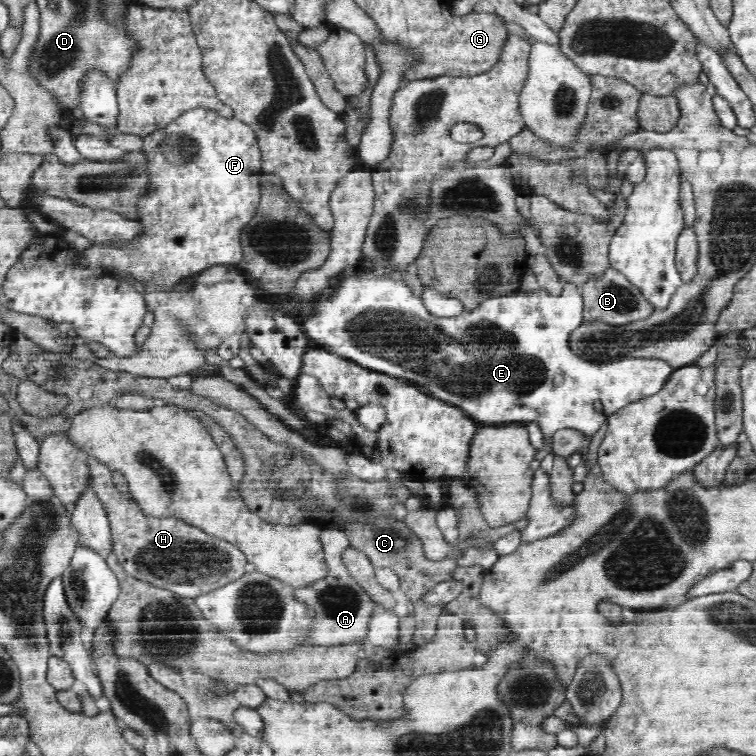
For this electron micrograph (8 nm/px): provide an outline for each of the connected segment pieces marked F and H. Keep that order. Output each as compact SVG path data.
M198 106L194 110L186 110L184 114L180 114L174 122L170 122L168 126L164 126L162 130L156 130L152 134L143 137L142 152L148 159L148 167L150 174L149 192L141 197L139 204L136 205L136 211L140 213L141 218L137 219L140 225L140 234L138 239L132 239L130 242L114 242L108 246L96 246L86 250L78 251L78 258L74 260L76 265L88 265L92 269L110 269L117 268L125 270L128 274L133 274L134 278L141 278L142 282L149 282L151 286L161 286L162 291L166 291L166 286L176 286L181 278L190 276L193 273L201 273L203 270L214 265L233 265L236 266L243 257L241 249L241 234L246 225L253 221L254 213L257 206L261 202L261 150L257 141L255 132L237 118L224 118L218 114L216 110L208 110L205 107Z
M88 458L89 478L98 500L105 507L109 520L112 552L122 568L132 578L149 582L152 586L171 590L180 597L195 599L204 593L218 590L246 574L247 558L232 542L206 534L196 526L182 522L173 515L150 518L132 500L126 500L114 488L112 471L104 462Z

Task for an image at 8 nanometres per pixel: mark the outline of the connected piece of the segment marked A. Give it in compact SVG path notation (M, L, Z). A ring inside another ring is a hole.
M336 528L321 529L319 534L322 541L325 561L329 573L320 580L294 590L294 597L314 610L314 624L310 628L308 643L317 646L341 646L347 643L367 643L368 622L374 614L374 608L380 607L370 599L364 589L348 572L342 552L350 547L350 541L344 530Z

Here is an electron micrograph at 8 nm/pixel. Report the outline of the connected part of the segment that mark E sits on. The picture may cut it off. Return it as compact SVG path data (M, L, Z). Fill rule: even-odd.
M358 272L358 274L354 274L354 276L344 278L344 280L340 282L340 288L338 288L330 298L326 298L326 300L322 298L322 300L318 302L316 314L314 314L312 318L308 317L308 320L301 319L301 326L312 344L320 344L321 348L326 348L327 351L337 354L343 359L354 361L367 369L390 374L390 376L393 377L406 378L410 384L418 384L418 388L420 388L424 394L434 394L438 399L461 407L474 422L485 422L490 426L506 424L506 422L522 422L524 424L527 424L529 421L536 422L542 431L544 441L546 441L547 439L553 439L554 434L557 434L558 430L562 428L580 430L582 434L593 437L594 434L600 430L600 426L606 422L607 417L614 414L617 410L620 410L623 406L656 394L675 371L675 368L670 366L669 362L658 358L626 357L607 363L591 363L582 360L582 358L574 354L574 351L570 349L569 342L570 334L583 323L584 310L585 307L580 288L576 285L570 286L570 284L568 284L566 290L564 290L560 296L551 296L544 290L536 287L534 292L517 291L513 294L488 298L486 302L482 302L478 308L474 308L474 310L470 312L466 312L465 310L462 314L444 316L444 318L442 318L441 316L430 314L425 304L422 304L420 298L416 298L416 296L412 294L412 290L408 288L402 280L376 278L376 276L372 276L372 274ZM594 402L600 402L600 404L602 404L602 411L596 411Z

